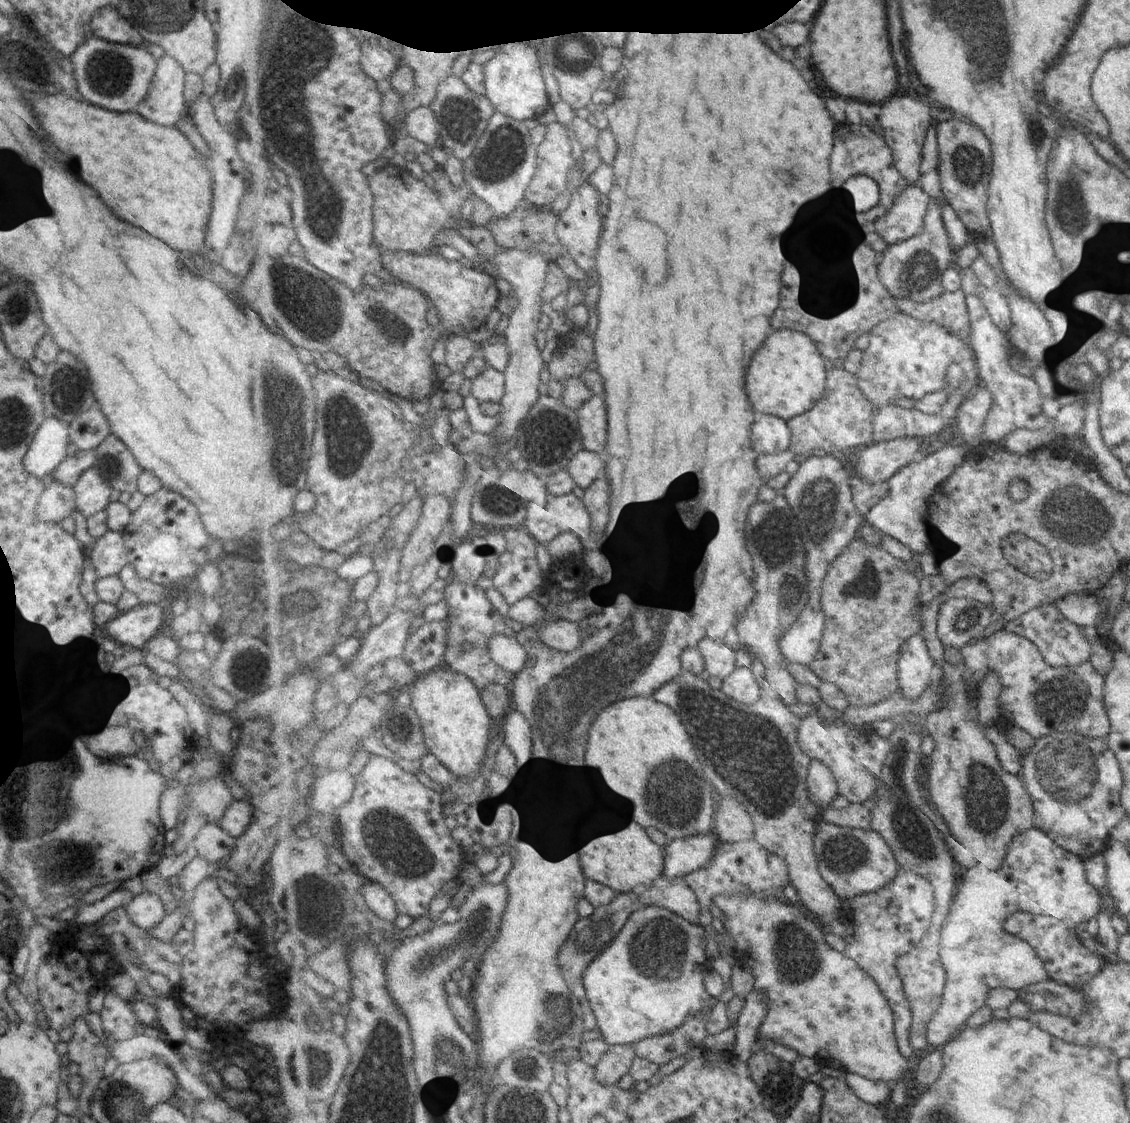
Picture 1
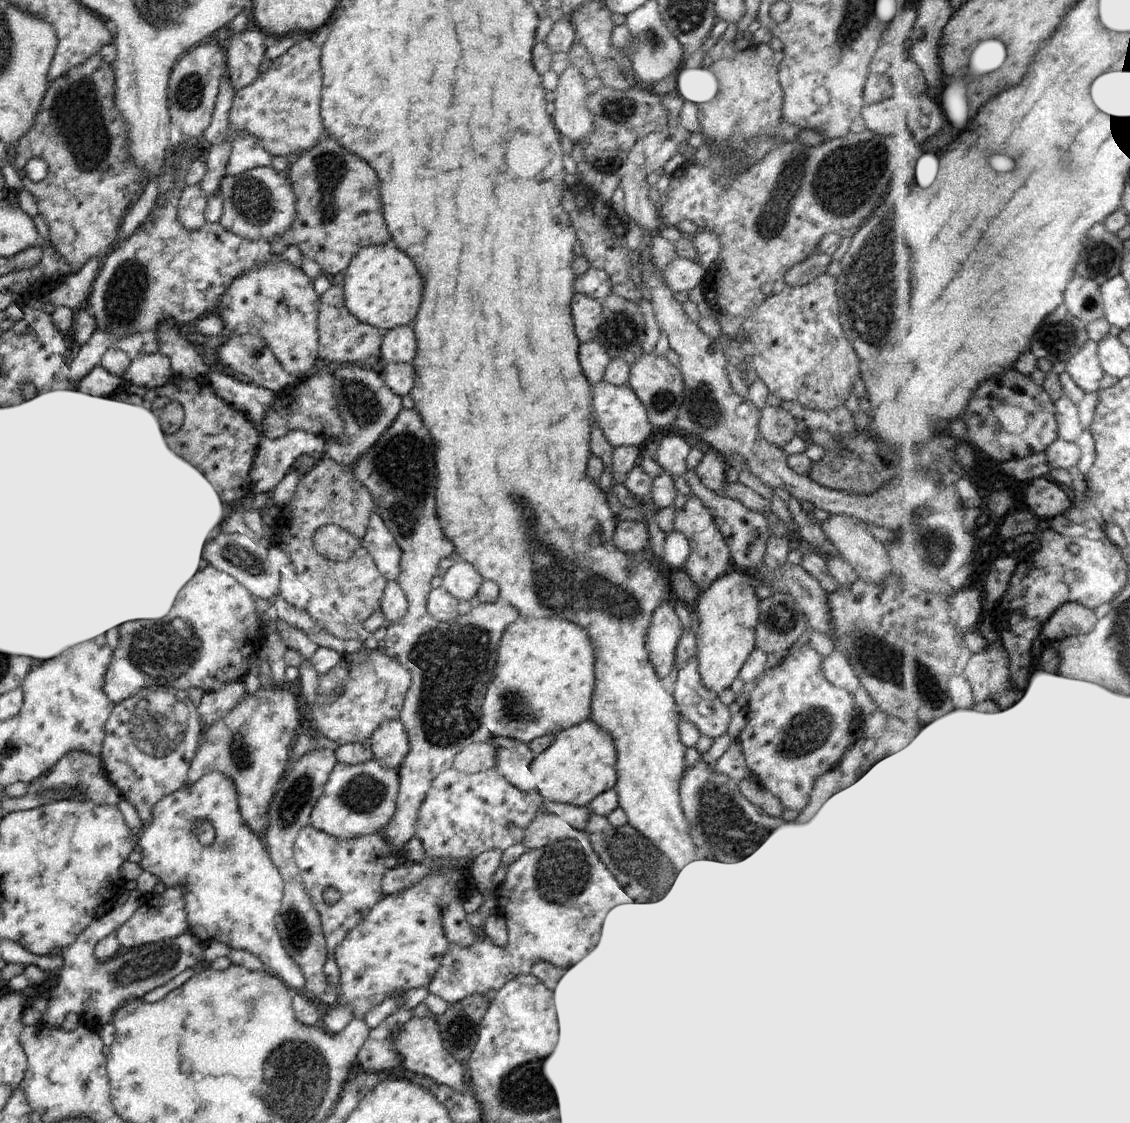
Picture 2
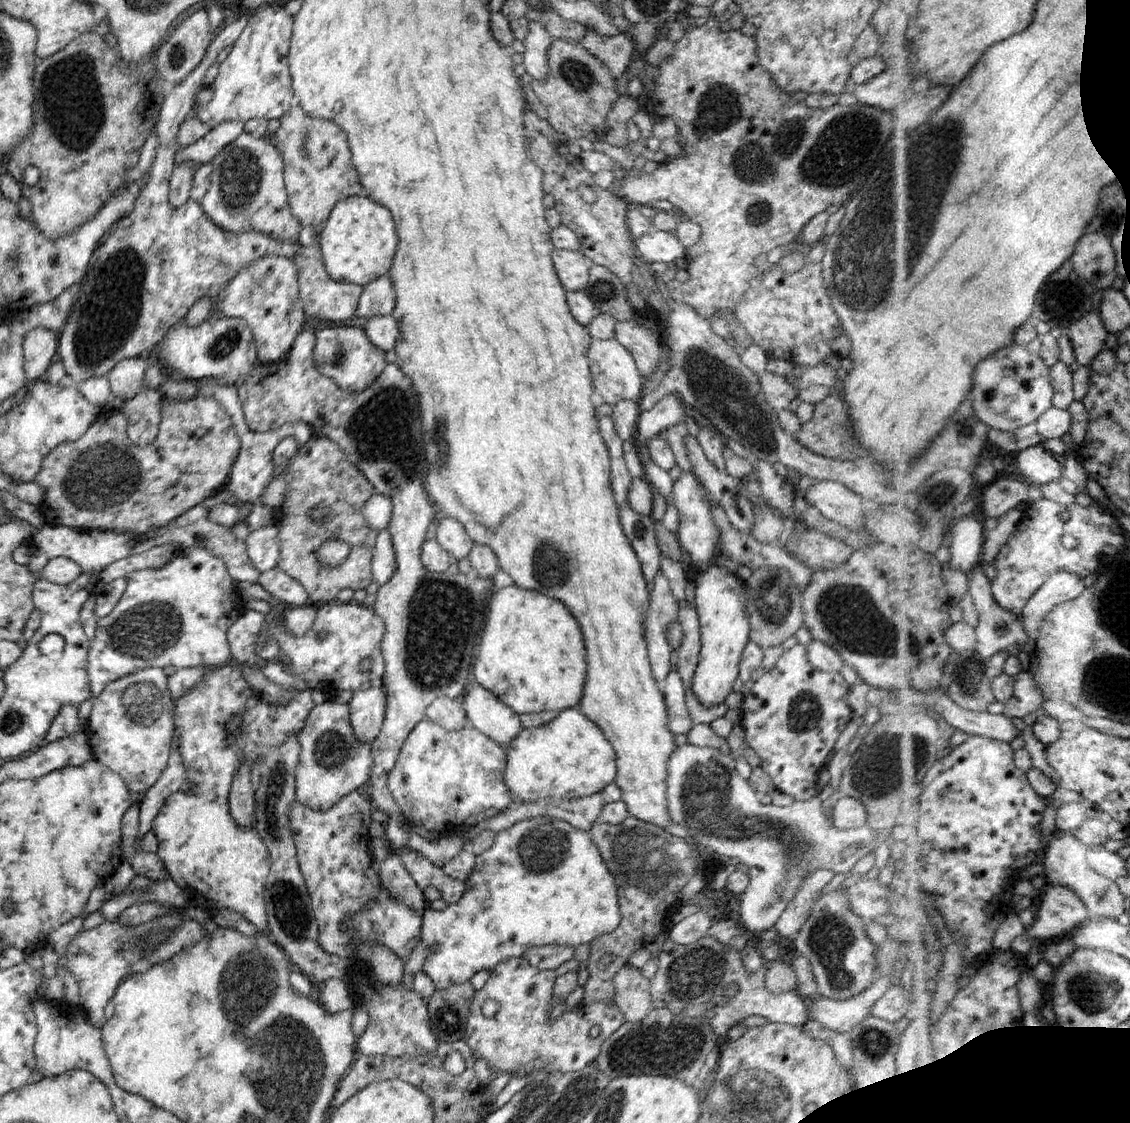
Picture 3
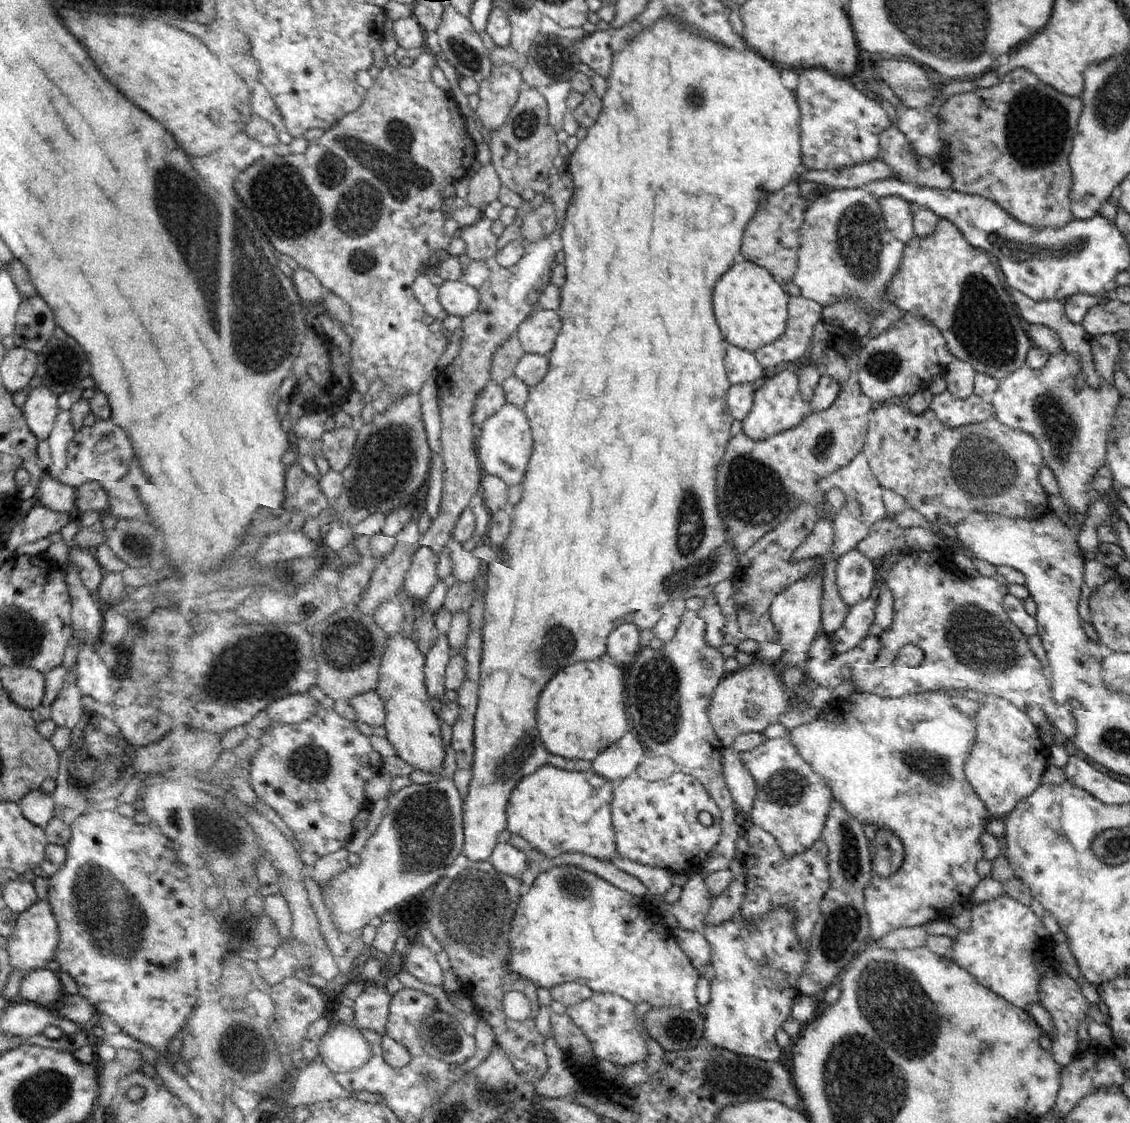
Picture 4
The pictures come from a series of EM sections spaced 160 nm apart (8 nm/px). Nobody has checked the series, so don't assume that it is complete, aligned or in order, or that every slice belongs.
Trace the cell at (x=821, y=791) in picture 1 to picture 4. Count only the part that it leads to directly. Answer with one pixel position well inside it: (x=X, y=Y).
(x=738, y=782)

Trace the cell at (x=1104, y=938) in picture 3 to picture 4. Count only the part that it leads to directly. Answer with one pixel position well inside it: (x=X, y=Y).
(x=22, y=1019)

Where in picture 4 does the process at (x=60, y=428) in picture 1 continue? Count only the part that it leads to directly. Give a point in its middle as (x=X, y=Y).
(x=2, y=300)

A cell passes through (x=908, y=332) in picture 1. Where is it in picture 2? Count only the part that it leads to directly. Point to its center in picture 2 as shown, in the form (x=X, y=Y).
(x=277, y=300)

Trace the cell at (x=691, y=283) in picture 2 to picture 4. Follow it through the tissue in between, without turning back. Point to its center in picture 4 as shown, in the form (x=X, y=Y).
(x=459, y=300)

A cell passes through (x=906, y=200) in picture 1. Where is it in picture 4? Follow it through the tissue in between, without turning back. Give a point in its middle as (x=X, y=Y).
(x=1084, y=256)

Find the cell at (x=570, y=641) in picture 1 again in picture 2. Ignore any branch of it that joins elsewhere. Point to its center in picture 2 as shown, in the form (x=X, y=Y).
(x=632, y=536)

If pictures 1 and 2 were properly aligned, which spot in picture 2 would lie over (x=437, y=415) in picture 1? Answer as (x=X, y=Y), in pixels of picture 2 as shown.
(x=739, y=297)

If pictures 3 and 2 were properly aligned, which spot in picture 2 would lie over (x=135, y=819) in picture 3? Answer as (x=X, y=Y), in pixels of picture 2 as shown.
(x=143, y=852)

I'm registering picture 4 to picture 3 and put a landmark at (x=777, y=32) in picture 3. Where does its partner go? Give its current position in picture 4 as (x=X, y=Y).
(x=341, y=72)

